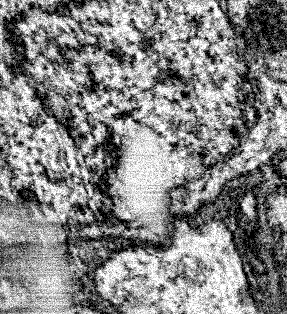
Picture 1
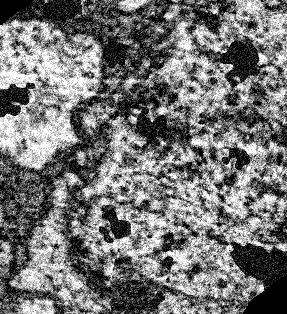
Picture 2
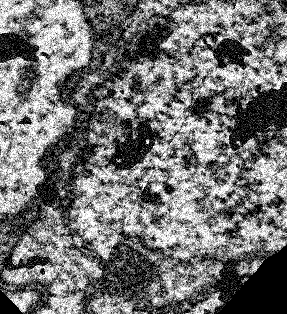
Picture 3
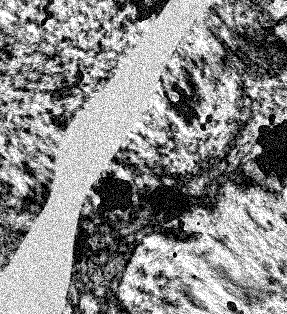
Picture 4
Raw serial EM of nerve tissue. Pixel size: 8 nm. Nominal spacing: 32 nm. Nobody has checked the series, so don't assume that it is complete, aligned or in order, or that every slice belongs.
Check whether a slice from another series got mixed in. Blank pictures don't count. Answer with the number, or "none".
none

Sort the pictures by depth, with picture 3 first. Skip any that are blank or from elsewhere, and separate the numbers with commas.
3, 4, 2, 1

